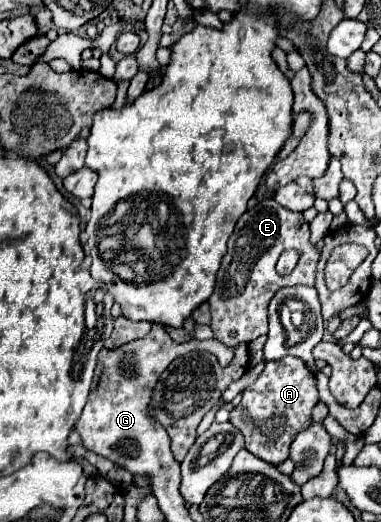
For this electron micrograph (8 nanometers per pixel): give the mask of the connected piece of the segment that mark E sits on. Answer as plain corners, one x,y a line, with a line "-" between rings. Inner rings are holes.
265,198
257,206
249,208
239,218
229,238
229,250
217,276
217,288
209,300
215,338
225,346
237,346
239,342
253,342
255,338
267,334
267,308
275,292
297,284
315,286
319,258
321,252
309,240
309,224
303,220
301,212
283,208
275,198
-
291,248
299,252
297,268
287,276
279,276
275,264
281,252

